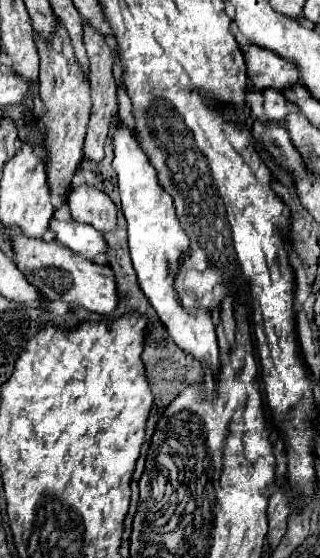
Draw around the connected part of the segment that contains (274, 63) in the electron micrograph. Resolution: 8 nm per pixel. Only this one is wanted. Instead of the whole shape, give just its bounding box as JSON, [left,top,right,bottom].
[243,45,301,91]

